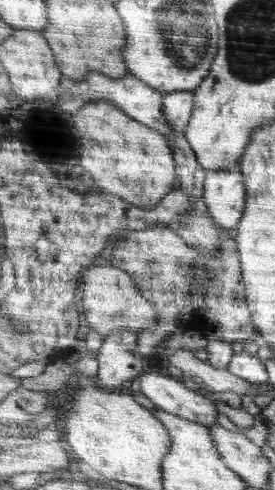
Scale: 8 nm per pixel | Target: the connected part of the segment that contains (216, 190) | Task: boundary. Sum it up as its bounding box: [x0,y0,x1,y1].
[204,163,248,230]

